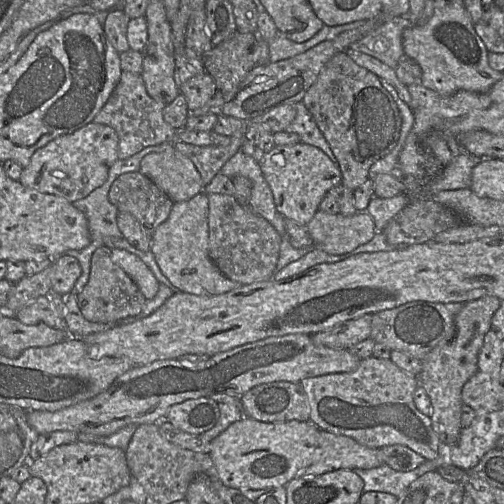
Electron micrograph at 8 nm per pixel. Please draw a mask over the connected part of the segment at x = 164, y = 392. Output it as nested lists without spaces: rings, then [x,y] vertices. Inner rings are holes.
[[[287,334],[272,336],[217,353],[200,363],[186,363],[179,359],[167,359],[134,366],[119,376],[107,390],[91,399],[53,412],[27,411],[27,422],[39,435],[67,430],[97,436],[109,436],[128,425],[152,424],[166,420],[166,413],[172,405],[188,399],[210,397],[216,393],[226,393],[240,397],[261,384],[277,381],[301,382],[303,379],[325,374],[352,372],[357,369],[360,361],[348,349],[333,349],[315,345],[310,335]]]

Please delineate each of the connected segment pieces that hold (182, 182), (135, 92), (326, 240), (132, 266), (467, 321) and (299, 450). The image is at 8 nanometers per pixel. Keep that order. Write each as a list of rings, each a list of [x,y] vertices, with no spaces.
[[[173,144],[164,151],[145,155],[139,172],[153,181],[174,203],[189,200],[204,188],[193,162]]]
[[[122,71],[119,83],[92,121],[110,126],[116,131],[118,159],[127,159],[146,147],[174,143],[177,130],[165,122],[165,106],[148,94],[141,74]]]
[[[318,210],[306,227],[313,239],[313,247],[318,247],[330,255],[348,253],[369,242],[377,232],[372,217],[366,212],[346,216],[341,213],[328,214]]]
[[[113,248],[111,259],[135,282],[146,300],[157,294],[160,283],[139,257],[126,250]]]
[[[487,295],[464,304],[454,320],[452,333],[438,344],[422,361],[422,370],[418,377],[431,401],[432,427],[444,444],[455,444],[460,438],[462,388],[478,370],[478,356],[484,337],[491,327],[494,313],[500,307],[501,300]]]
[[[243,417],[210,442],[209,455],[219,479],[227,487],[252,490],[282,487],[316,459],[320,430],[310,420],[262,422]]]

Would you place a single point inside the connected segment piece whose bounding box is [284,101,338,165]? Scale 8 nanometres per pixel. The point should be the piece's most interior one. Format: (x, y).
(304, 125)

